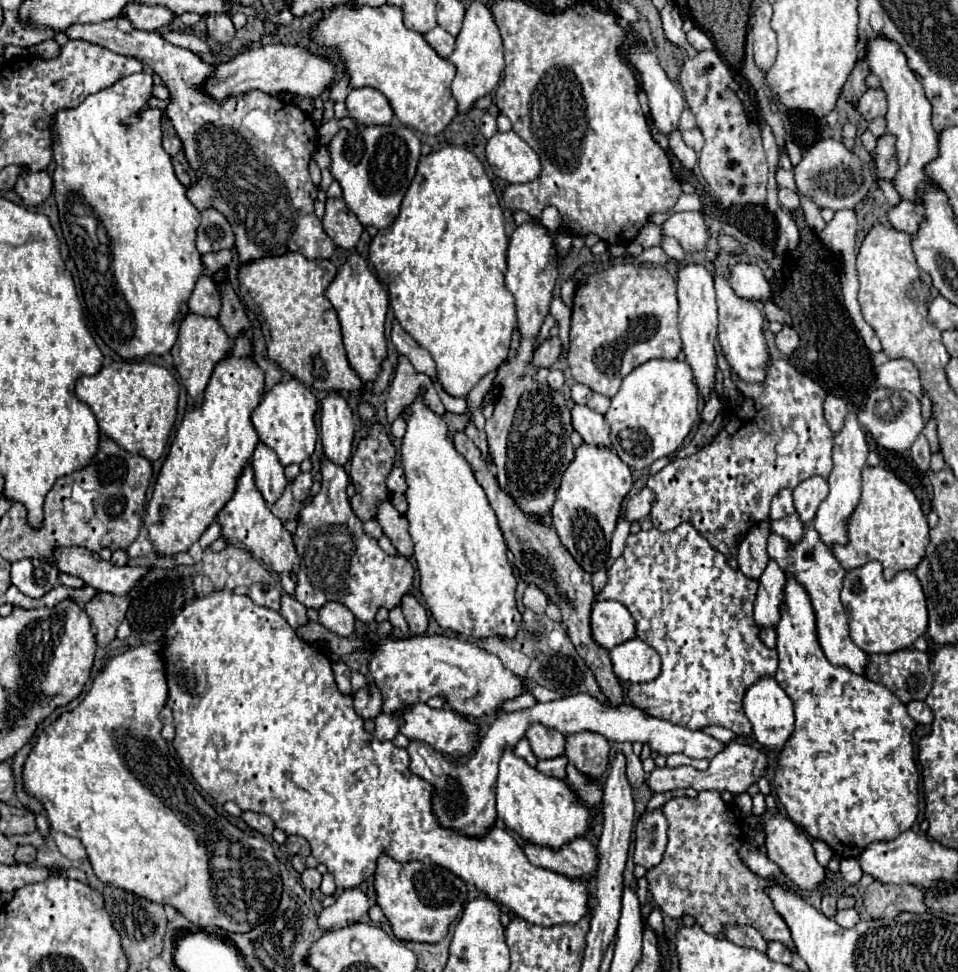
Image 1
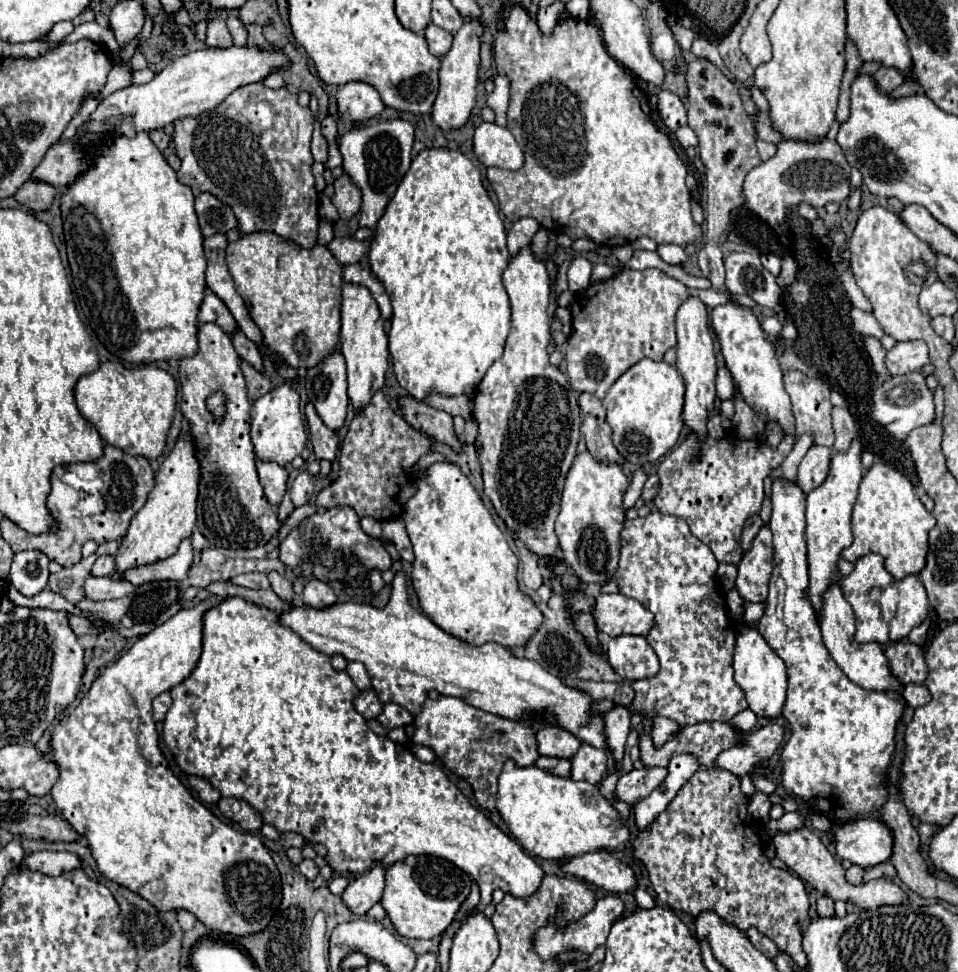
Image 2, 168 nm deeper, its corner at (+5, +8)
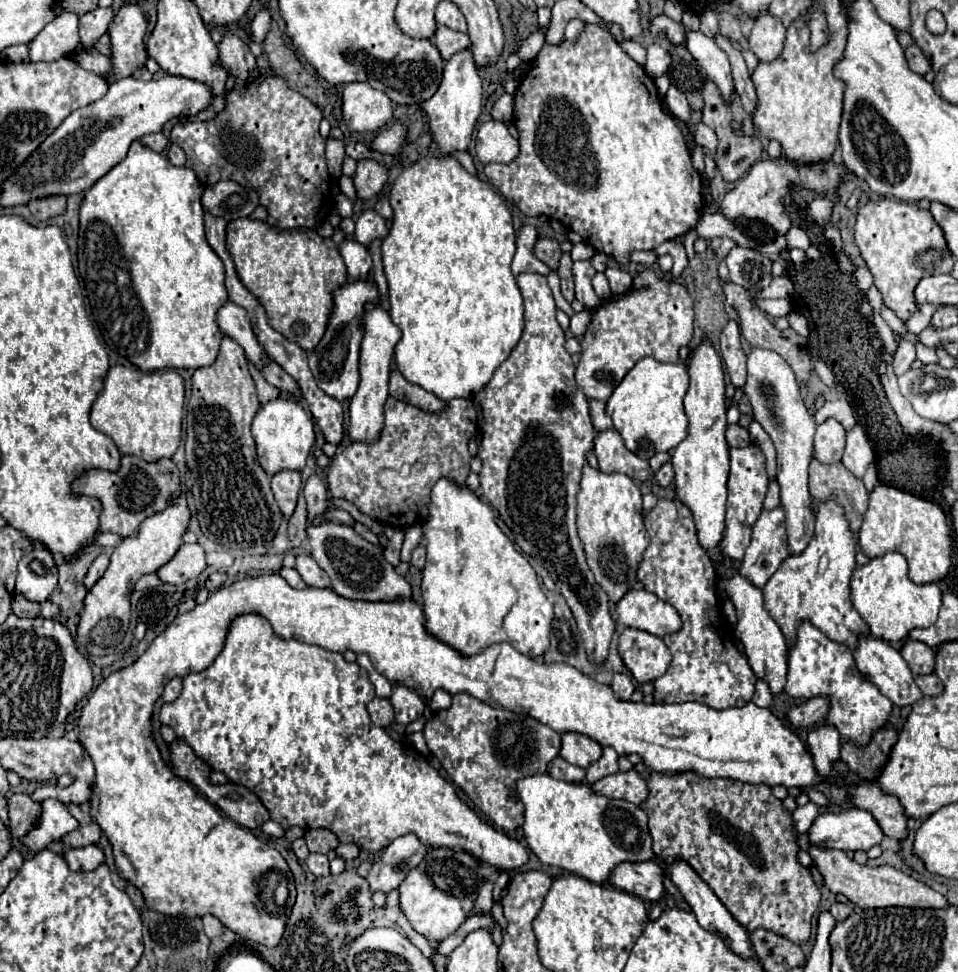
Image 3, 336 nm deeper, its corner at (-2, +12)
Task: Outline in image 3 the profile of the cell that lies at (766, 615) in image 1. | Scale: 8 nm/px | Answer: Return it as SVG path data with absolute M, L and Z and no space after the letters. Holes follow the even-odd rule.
M778 506L770 512L762 510L752 530L752 542L746 548L740 574L756 584L756 588L764 588L764 584L772 578L772 574L788 556L782 508Z

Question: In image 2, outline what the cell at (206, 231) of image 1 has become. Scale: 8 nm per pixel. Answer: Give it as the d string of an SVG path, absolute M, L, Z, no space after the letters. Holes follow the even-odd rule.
M203 192L195 198L195 210L197 210L199 226L201 226L201 232L205 238L209 238L217 232L225 234L237 226L237 218L235 218L233 210L209 192Z

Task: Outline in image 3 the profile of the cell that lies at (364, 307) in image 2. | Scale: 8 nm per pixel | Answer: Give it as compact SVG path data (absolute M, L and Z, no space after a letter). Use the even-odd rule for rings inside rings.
M364 304L364 338L360 346L360 386L350 400L350 438L360 442L372 442L378 438L384 424L384 402L388 398L388 376L394 356L394 346L398 344L402 332L392 322L390 314L382 310L380 304Z

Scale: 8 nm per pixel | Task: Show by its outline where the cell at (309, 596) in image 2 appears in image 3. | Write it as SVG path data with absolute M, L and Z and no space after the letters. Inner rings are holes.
M296 556L296 570L308 586L314 586L314 588L330 588L332 586L328 580L328 574L310 556Z

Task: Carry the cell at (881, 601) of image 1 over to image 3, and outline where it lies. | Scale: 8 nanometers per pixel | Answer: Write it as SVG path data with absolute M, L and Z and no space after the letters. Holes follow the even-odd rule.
M886 552L884 556L872 558L866 566L858 566L852 574L850 590L852 590L852 596L850 596L852 604L858 610L858 614L862 616L862 620L870 626L870 632L876 638L888 640L888 642L900 642L908 636L910 630L928 628L930 624L934 624L938 618L940 600L942 600L942 592L940 592L938 584L914 584L908 578L908 564L900 552Z

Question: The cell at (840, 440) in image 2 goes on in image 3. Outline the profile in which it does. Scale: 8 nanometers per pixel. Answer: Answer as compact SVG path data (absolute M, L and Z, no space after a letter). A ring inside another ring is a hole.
M856 424L852 430L846 432L846 448L844 448L844 456L842 456L842 464L858 478L864 476L868 464L874 460L874 452L872 446L864 434L864 430L860 428L860 424Z

